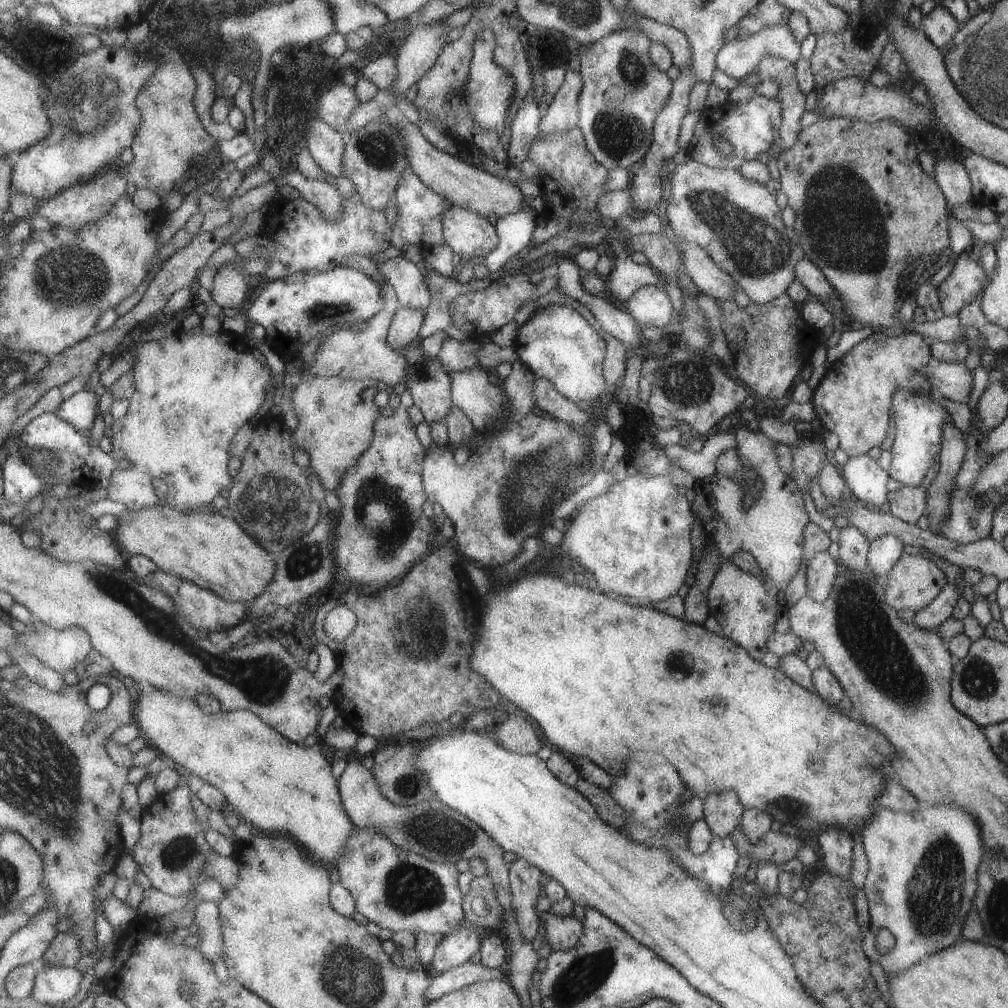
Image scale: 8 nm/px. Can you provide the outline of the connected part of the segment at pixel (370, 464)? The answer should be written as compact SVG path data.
M406 390L401 396L400 407L392 416L381 415L376 422L375 440L368 452L344 474L344 482L337 491L342 503L335 526L336 564L341 580L355 582L370 588L372 596L380 594L384 588L396 584L408 576L417 563L428 554L430 534L435 525L434 517L424 514L424 504L429 496L425 489L424 464L428 450L418 438L418 426L410 418L410 408L415 405L412 392Z

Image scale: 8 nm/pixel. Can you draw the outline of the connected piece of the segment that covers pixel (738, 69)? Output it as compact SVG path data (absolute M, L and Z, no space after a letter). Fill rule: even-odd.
M770 24L770 26L764 26L760 32L752 32L748 36L737 36L728 43L724 42L716 54L715 69L736 80L748 78L757 70L760 60L764 60L766 56L784 58L793 65L802 57L801 43L792 35L792 30L787 24Z

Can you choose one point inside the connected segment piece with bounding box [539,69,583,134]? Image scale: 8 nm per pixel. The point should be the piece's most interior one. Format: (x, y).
(562, 114)

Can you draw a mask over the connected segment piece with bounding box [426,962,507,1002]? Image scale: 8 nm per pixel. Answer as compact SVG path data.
M466 962L462 966L450 968L441 975L434 977L434 984L428 990L430 1001L440 1000L442 996L450 994L454 990L460 990L464 986L476 984L480 980L502 980L507 979L499 969L485 968L481 963L474 964Z

